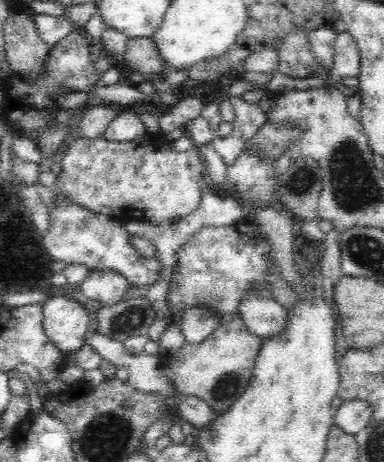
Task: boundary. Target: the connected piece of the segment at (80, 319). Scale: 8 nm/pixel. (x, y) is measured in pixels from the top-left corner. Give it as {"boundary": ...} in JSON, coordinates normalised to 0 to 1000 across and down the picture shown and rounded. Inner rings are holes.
{"boundary":[[[135,641],[112,658],[112,712],[133,749],[172,768],[227,740],[237,671],[174,641]]]}

